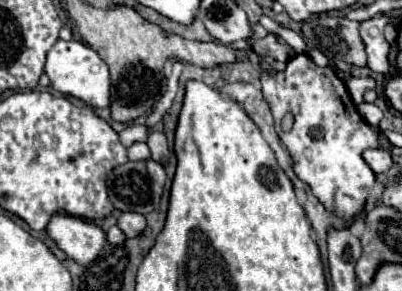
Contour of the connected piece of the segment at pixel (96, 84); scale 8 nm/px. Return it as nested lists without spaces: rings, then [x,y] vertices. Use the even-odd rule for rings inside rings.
[[[59,39],[47,53],[45,73],[51,79],[51,87],[63,95],[77,97],[91,107],[107,107],[109,105],[109,69],[105,61],[85,43],[81,41],[63,41]]]

